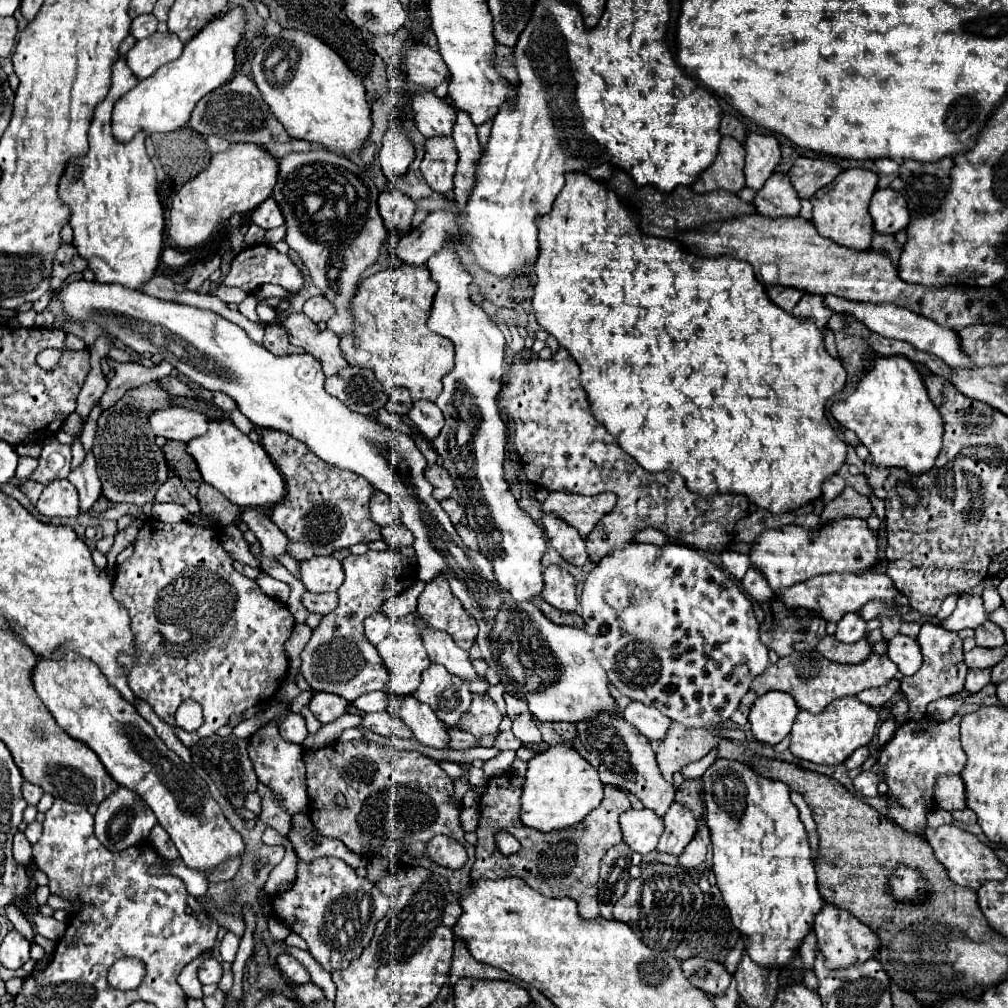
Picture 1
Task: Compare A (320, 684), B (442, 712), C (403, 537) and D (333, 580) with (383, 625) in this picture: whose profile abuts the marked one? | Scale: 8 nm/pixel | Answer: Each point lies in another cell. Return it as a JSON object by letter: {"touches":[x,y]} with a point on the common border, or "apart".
{"A":{"touches":[363,628]},"B":"apart","C":"apart","D":"apart"}

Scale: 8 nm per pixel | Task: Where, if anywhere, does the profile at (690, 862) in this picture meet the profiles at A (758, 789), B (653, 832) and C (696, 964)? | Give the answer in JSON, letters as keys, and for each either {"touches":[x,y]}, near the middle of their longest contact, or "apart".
{"A":{"touches":[708,829]},"B":"apart","C":"apart"}

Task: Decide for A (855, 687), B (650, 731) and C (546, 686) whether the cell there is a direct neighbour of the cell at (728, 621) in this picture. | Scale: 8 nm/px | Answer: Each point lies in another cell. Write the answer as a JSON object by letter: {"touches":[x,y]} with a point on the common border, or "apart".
{"A":{"touches":[758,674]},"B":{"touches":[655,707]},"C":{"touches":[594,655]}}

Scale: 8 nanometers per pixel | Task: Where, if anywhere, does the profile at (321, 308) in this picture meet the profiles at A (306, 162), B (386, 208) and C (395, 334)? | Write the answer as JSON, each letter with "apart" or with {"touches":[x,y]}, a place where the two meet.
{"A":{"touches":[332,306]},"B":"apart","C":"apart"}

